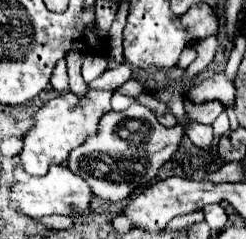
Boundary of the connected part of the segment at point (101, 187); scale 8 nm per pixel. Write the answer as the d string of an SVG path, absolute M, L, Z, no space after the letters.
M185 97L185 111L189 111L189 115L185 115L183 121L179 121L171 129L161 127L155 121L153 113L149 113L149 109L139 103L131 105L127 111L119 111L119 113L111 111L111 113L103 115L99 133L85 139L83 145L79 145L77 149L71 151L67 165L75 175L83 177L89 183L89 187L93 189L93 193L97 197L101 197L105 201L113 201L113 203L123 201L135 189L145 187L145 183L153 183L159 169L177 151L179 141L189 123L211 125L215 121L215 117L223 111L223 107L217 101L195 105L195 103L189 103L189 99Z

